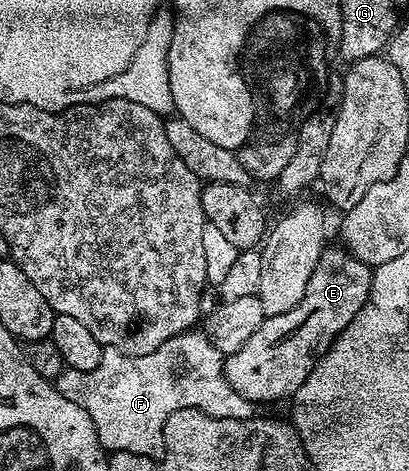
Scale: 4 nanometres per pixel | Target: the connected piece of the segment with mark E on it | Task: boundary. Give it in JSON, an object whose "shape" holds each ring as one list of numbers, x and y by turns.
{"shape":[[343,247,325,248,300,302,282,315,265,316,262,327,246,339,244,346,225,356,224,374,230,387,253,403,291,398,306,383,322,351,329,349,354,315,362,311,370,295,372,271,373,266,362,263]]}

